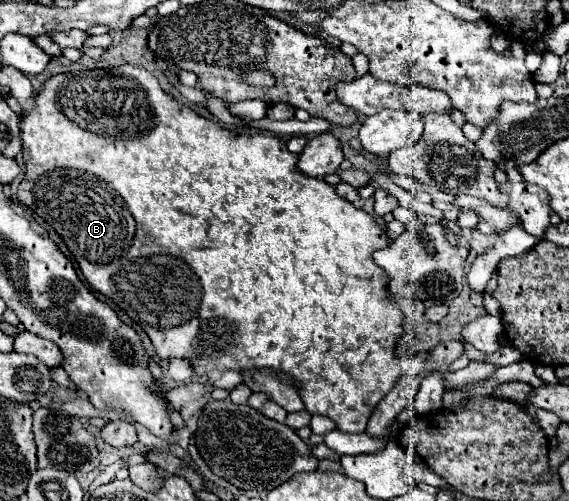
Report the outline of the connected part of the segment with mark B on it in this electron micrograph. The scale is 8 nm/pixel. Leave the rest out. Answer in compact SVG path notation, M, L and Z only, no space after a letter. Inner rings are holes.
M132 64L110 70L58 74L50 78L38 94L32 112L24 116L20 128L26 174L18 186L18 200L56 230L78 262L88 284L118 304L136 324L144 328L162 360L184 358L198 376L226 370L252 372L256 368L282 372L294 380L310 414L332 418L338 430L344 432L366 430L366 422L376 404L390 392L400 376L396 340L406 332L402 308L392 302L388 294L388 276L372 260L372 252L388 246L390 238L370 214L354 208L348 200L338 198L334 188L324 180L296 172L298 154L288 152L282 138L272 134L234 134L170 98L148 70Z

